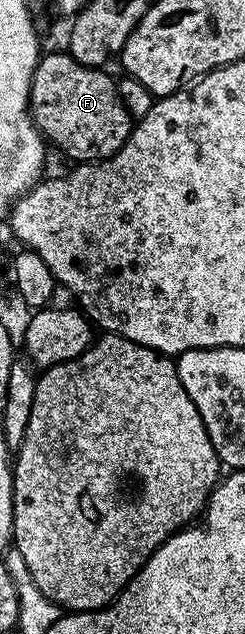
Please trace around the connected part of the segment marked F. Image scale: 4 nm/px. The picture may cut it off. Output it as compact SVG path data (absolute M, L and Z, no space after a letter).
M70 52L51 53L40 56L39 65L31 80L31 119L35 128L48 142L59 145L63 153L68 153L79 163L98 163L111 157L127 141L133 128L133 118L125 111L119 98L116 82L99 67L82 65L71 57Z

